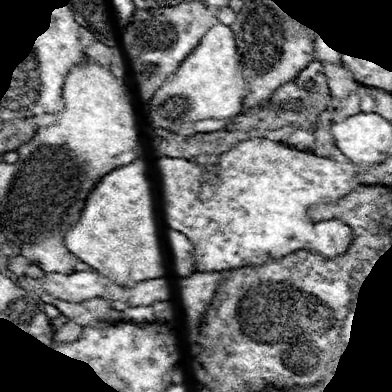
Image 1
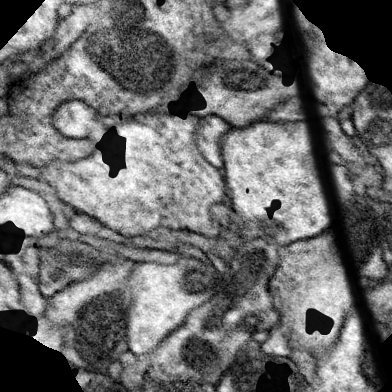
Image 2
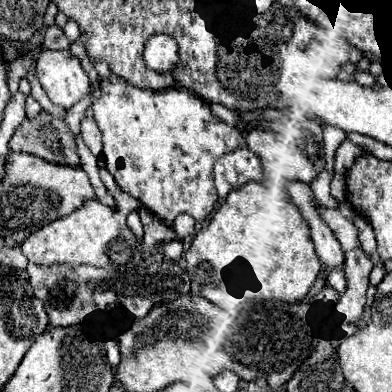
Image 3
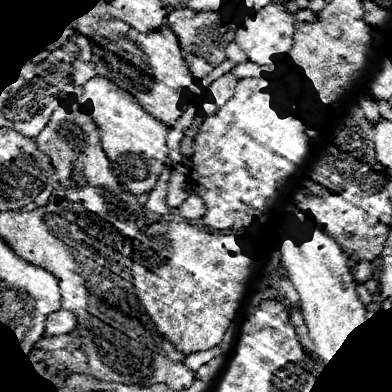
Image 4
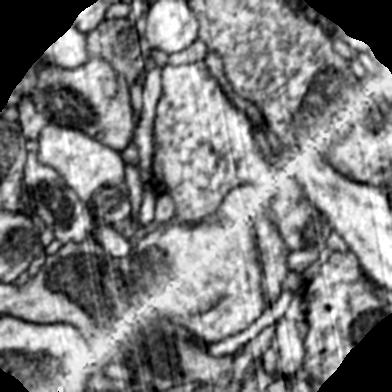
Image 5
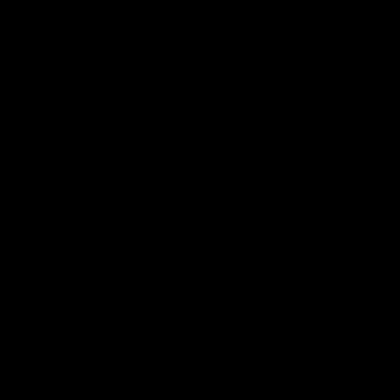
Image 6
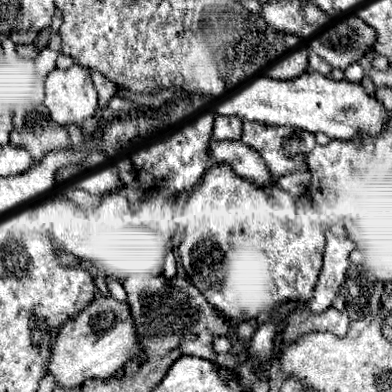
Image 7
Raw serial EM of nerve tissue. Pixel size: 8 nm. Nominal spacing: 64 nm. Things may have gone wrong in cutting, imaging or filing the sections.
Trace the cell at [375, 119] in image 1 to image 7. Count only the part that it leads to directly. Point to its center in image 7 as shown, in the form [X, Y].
[71, 96]

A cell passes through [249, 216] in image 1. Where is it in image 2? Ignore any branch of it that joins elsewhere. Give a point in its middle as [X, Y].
[148, 172]

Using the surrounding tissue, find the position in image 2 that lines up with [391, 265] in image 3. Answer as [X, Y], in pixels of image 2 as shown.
[349, 108]

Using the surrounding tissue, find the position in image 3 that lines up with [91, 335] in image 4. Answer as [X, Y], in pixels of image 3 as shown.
[249, 362]

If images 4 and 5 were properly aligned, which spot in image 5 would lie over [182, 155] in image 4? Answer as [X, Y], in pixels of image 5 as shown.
[141, 165]

